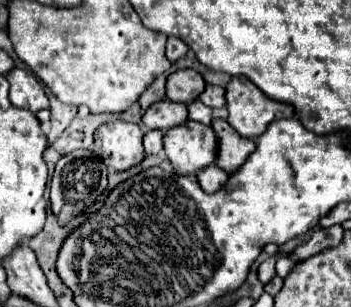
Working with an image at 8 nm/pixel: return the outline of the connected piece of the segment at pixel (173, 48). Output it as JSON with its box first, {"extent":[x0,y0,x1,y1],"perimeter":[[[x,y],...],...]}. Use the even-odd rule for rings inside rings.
{"extent":[167,37,189,63],"perimeter":[[[169,37],[167,39],[167,59],[171,63],[175,63],[181,57],[185,57],[187,51],[189,51],[189,47],[185,47],[185,43],[181,39],[177,39],[177,37]]]}

